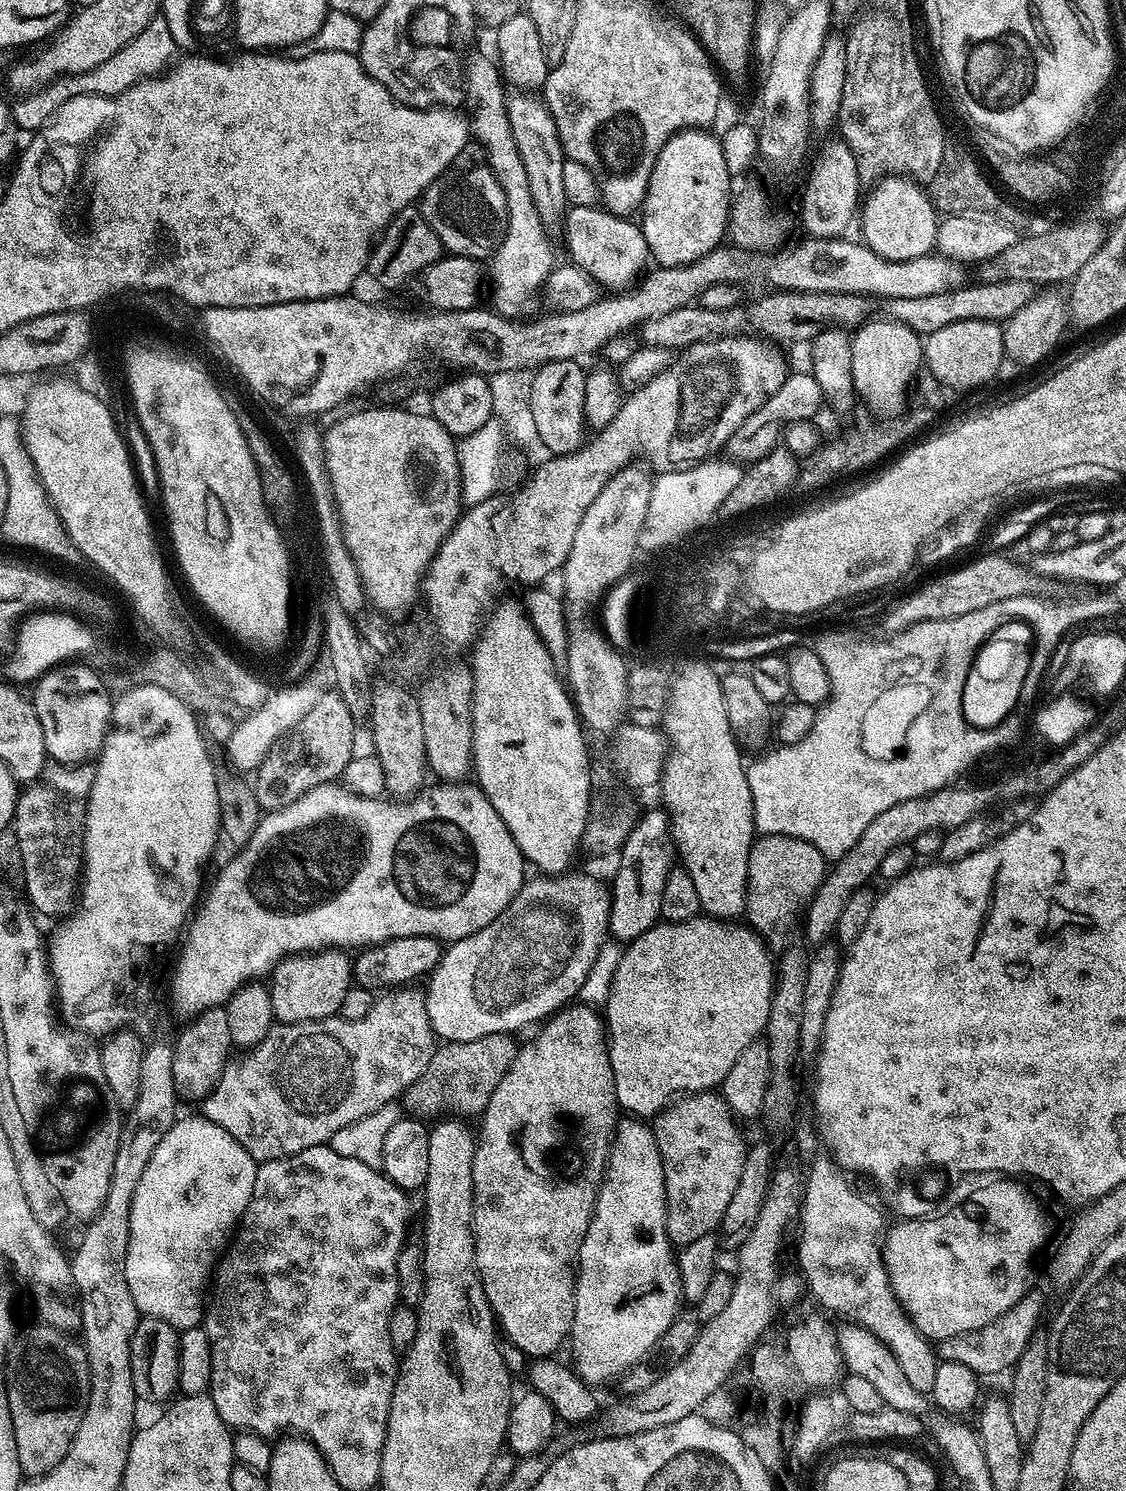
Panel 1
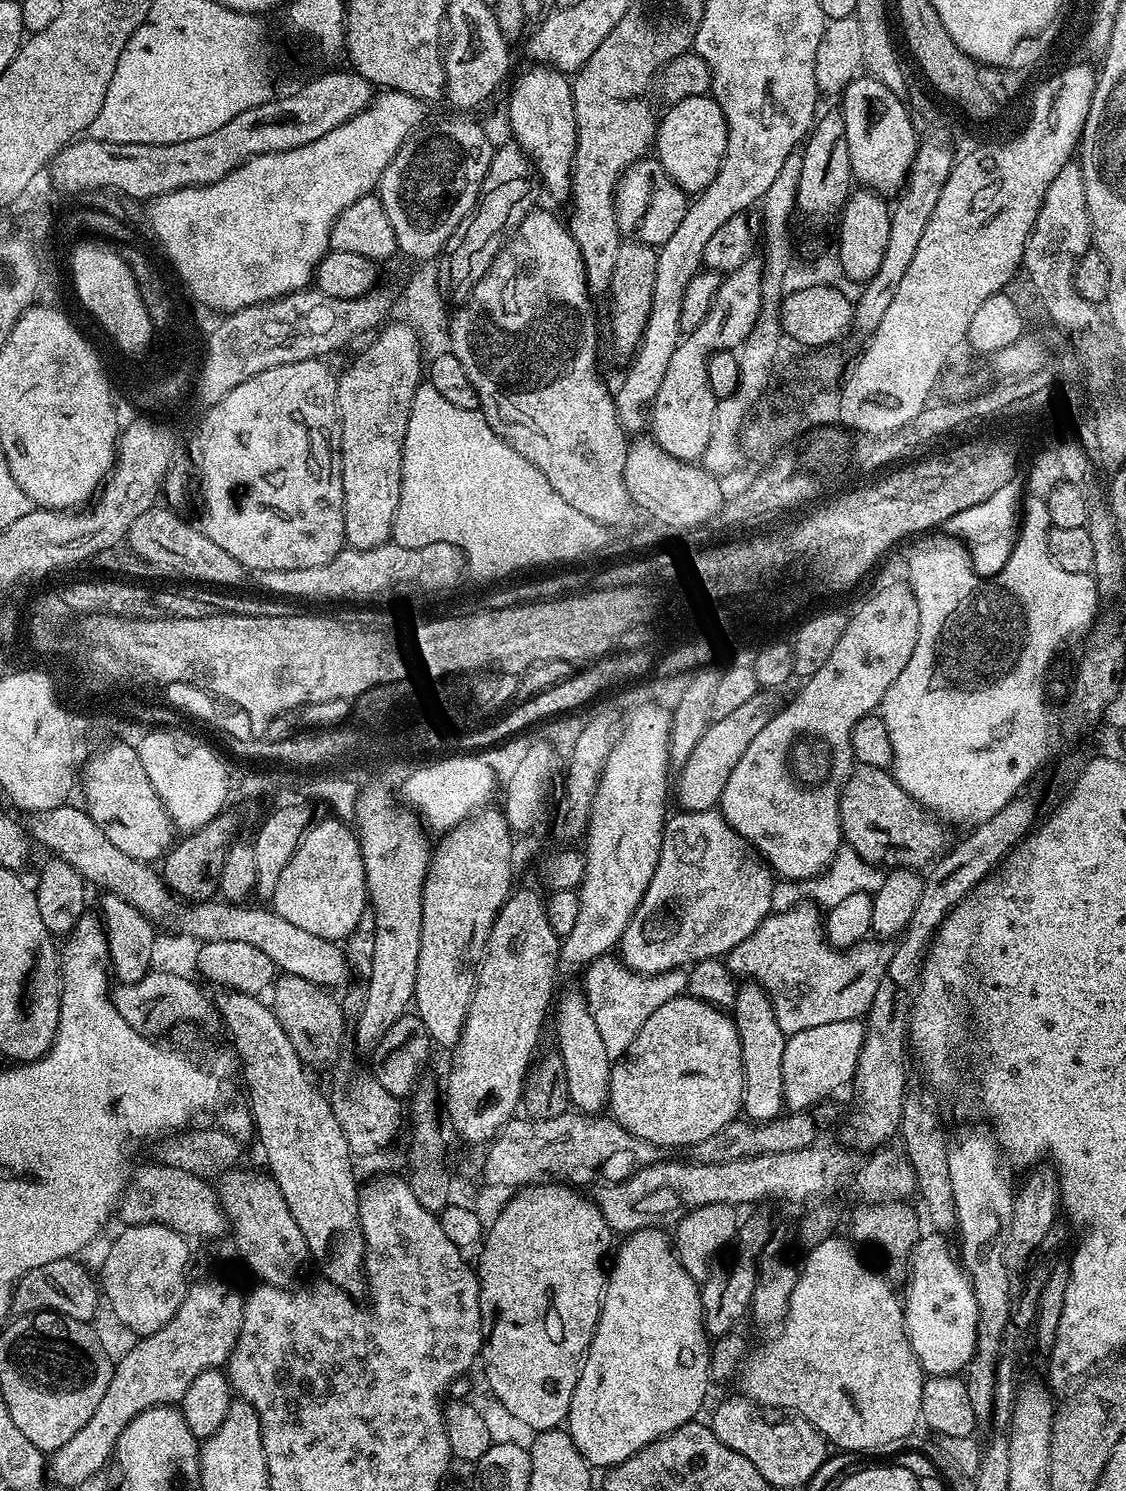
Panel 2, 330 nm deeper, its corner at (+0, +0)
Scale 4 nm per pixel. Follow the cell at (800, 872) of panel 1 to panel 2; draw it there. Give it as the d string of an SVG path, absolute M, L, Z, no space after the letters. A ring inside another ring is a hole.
M797 902L785 912L768 915L750 938L742 938L729 950L726 963L734 974L744 975L767 990L778 1026L790 1037L798 1030L810 1030L810 1026L864 1018L879 980L888 975L895 950L895 943L880 938L865 938L841 949L829 946L821 909L812 902Z

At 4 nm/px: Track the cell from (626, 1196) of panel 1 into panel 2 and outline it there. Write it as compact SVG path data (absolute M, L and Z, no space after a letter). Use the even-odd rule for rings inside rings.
M653 1226L650 1228L638 1229L636 1232L627 1233L623 1237L624 1240L618 1247L615 1249L616 1252L616 1261L613 1262L612 1268L610 1264L610 1271L606 1276L606 1283L604 1286L604 1298L600 1302L600 1317L598 1318L598 1322L596 1323L596 1333L592 1336L592 1341L590 1342L590 1346L588 1347L588 1354L584 1357L584 1363L580 1366L580 1377L578 1378L578 1386L574 1390L574 1398L570 1402L570 1410L568 1411L568 1418L566 1421L566 1430L569 1434L572 1435L572 1441L574 1442L574 1446L578 1446L578 1450L582 1454L582 1458L585 1462L588 1463L593 1469L596 1470L607 1470L609 1468L614 1467L616 1464L621 1464L626 1458L630 1458L630 1454L634 1454L638 1450L642 1450L642 1446L646 1446L650 1442L654 1442L655 1440L662 1439L666 1434L670 1434L674 1430L678 1430L678 1426L682 1426L683 1424L691 1424L693 1421L697 1419L696 1416L700 1412L700 1407L704 1404L704 1399L708 1396L708 1384L710 1385L710 1377L708 1375L708 1354L710 1351L710 1337L708 1334L708 1329L706 1327L706 1307L704 1308L704 1304L700 1301L700 1288L701 1285L694 1278L690 1278L690 1274L686 1274L686 1270L680 1264L679 1258L676 1256L674 1251L673 1241L670 1239L669 1233L668 1236L667 1231L663 1227Z

